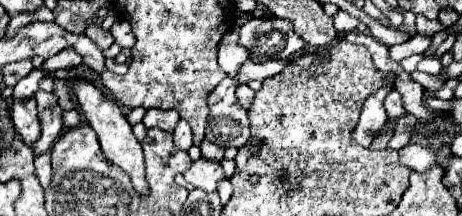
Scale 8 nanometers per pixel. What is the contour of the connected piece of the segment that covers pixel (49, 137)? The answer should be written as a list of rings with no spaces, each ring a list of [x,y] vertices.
[[[39,90],[35,94],[37,98],[37,108],[39,108],[39,122],[41,122],[41,138],[31,146],[35,156],[45,154],[53,142],[59,138],[63,130],[63,120],[61,120],[61,108],[57,106],[55,94],[53,92],[43,92]]]

